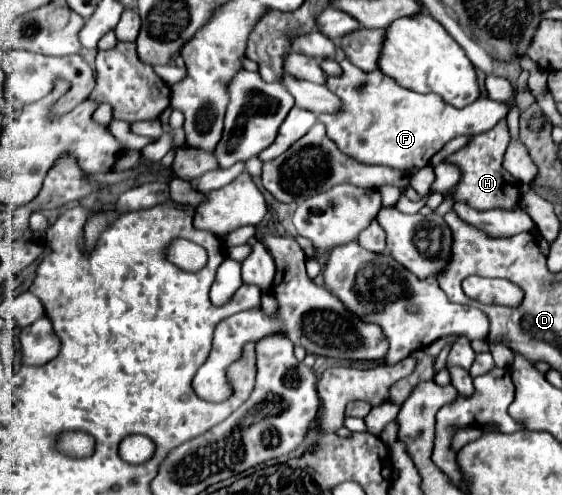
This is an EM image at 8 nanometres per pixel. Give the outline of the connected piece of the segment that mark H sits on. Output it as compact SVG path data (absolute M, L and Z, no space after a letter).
M499 120L495 128L489 132L473 136L463 148L447 156L445 160L449 164L455 164L463 176L459 180L459 186L451 188L447 196L451 196L455 202L457 200L467 200L471 208L517 208L519 204L519 180L513 178L505 168L503 168L503 156L511 144L511 134L507 128L507 120Z

